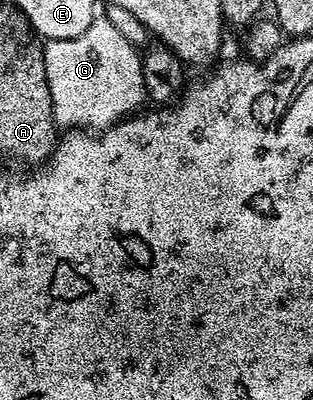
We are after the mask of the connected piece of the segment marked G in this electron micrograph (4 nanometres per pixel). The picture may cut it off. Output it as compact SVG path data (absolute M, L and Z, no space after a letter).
M96 18L80 38L47 40L42 49L52 94L54 123L62 130L105 130L137 113L147 99L142 56L105 18Z

